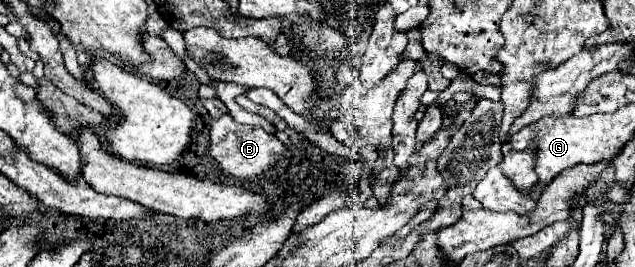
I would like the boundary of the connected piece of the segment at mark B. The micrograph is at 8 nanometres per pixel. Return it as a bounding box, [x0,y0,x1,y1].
[210,113,284,177]

